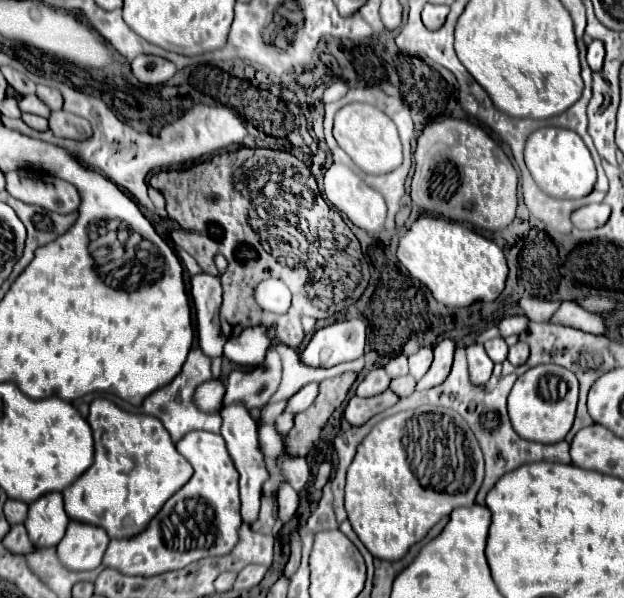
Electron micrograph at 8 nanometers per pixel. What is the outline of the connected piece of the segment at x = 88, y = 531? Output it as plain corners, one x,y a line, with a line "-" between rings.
70,521
64,539
58,543
58,559
70,571
90,571
102,563
110,537
102,527

